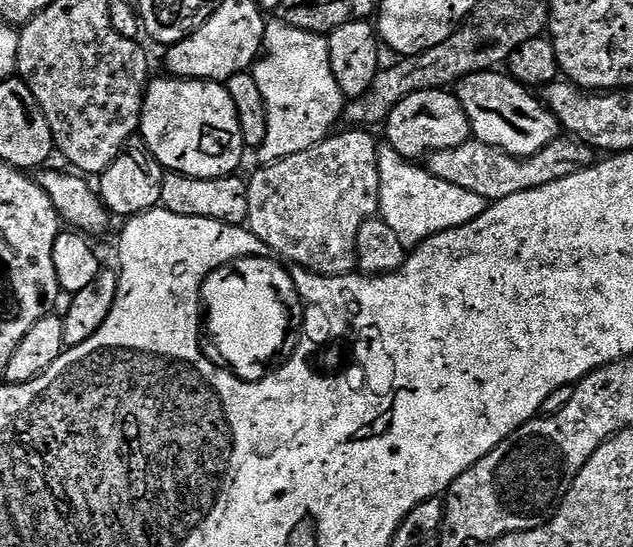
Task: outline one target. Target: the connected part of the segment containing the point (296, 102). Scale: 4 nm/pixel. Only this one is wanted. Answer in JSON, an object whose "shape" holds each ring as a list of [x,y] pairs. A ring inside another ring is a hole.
{"shape":[[[274,19],[265,25],[263,55],[251,71],[267,106],[267,138],[265,145],[255,152],[262,165],[274,164],[320,144],[338,127],[337,120],[339,124],[347,98],[339,90],[339,82],[335,82],[329,41],[324,35],[299,30]]]}

